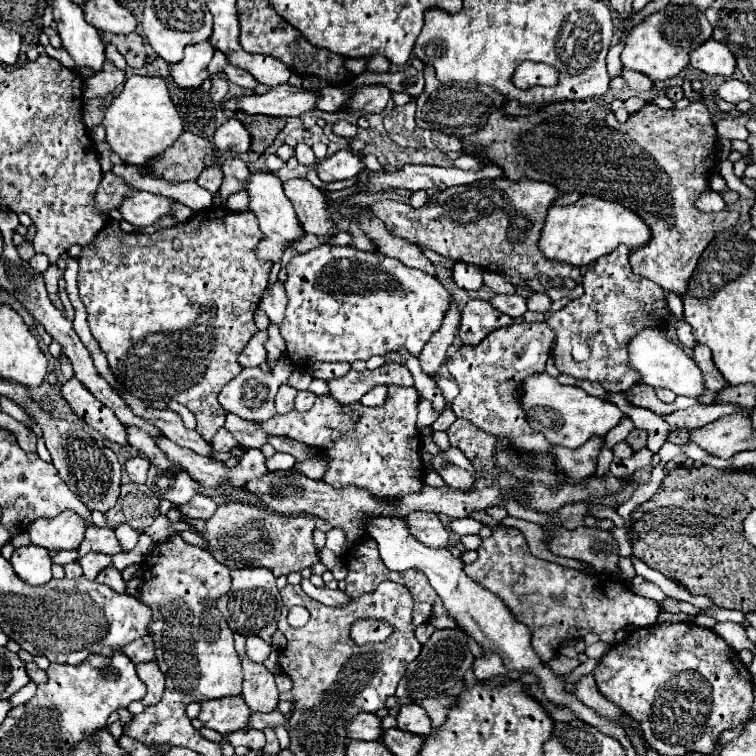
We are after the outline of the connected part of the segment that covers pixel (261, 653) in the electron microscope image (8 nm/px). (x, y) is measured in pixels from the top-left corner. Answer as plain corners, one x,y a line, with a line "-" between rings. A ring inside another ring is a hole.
248,637
248,641
246,641
248,659
252,659
256,663
264,663
270,653
272,653
272,645
270,643
266,643
262,639
256,639
256,637

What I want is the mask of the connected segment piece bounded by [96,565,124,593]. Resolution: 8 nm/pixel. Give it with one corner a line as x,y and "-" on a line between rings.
112,565
106,567
104,571
100,571
98,577
96,577
96,581
98,581
98,583
104,583
104,585
108,585
108,587
112,587
114,591
124,593
124,581
122,581
122,575
120,575

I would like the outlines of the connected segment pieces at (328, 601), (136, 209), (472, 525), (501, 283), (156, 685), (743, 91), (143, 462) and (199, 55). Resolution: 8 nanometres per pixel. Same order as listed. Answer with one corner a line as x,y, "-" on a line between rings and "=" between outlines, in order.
304,579
302,581
302,589
312,597
312,599
316,599
316,601
320,601
320,603
324,603
324,605
342,605
342,603
348,603
350,601
350,597
346,595
346,593
342,593
342,591
332,591
332,589
328,589
328,587
314,587
308,579
=
132,193
124,197
122,205
118,207
124,221
128,221
134,227
146,227
156,223
160,217
170,215
170,207
174,205
172,199
152,195
152,193
=
466,517
466,519
450,519
450,525
448,529
456,535
472,535
472,533
478,533
482,529
482,523
474,521
472,517
=
484,273
484,283
494,291
494,293
514,293
514,285
510,281
506,281
504,275
498,273
=
154,661
136,665
136,671
140,675
140,681
144,681
144,685
148,687
148,693
142,699
142,705
144,707
156,705
162,699
162,693
164,693
164,675
162,675
162,671
156,667
=
728,79
724,81
718,91
716,91
724,101
730,101
730,103
740,103
740,101
746,101
750,97
750,91
748,91
748,85
744,81
738,81
738,79
=
130,457
126,461
126,473
130,475
130,479
134,483
144,483
146,481
146,473
148,473
148,467
150,467
150,461
146,457
=
202,41
196,45
188,45
184,49
184,59
176,63
176,67
170,67
174,83
186,89
200,87
208,77
208,63
214,55
216,47
210,41

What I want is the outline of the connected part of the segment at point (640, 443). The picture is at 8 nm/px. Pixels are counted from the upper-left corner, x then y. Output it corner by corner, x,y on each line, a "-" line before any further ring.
634,429
634,431
628,435
626,443
628,443
634,451
640,451
640,449
646,447
646,439
648,439
648,433
646,433
646,431
642,431
642,429

